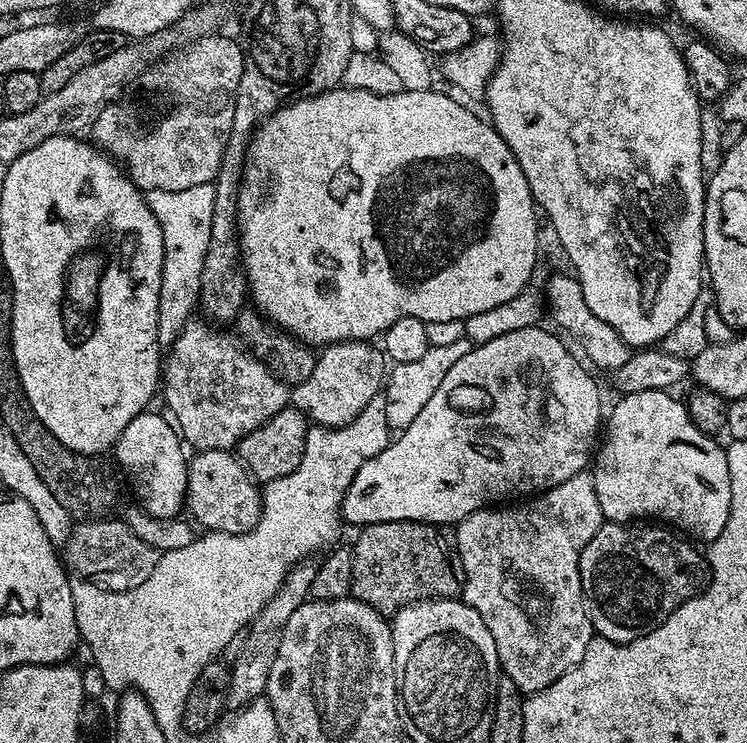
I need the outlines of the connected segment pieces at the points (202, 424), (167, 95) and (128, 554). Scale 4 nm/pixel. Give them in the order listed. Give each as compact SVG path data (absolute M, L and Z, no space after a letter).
M189 322L178 334L178 338L167 349L162 364L162 396L168 403L171 419L179 435L196 450L232 450L239 445L250 430L258 430L278 410L289 407L290 388L283 384L261 360L255 360L242 347L235 335L223 332L223 327L208 322Z
M224 35L203 36L183 50L169 54L145 68L136 77L134 88L152 96L148 104L139 108L134 101L124 99L107 104L91 125L91 139L96 147L111 156L141 192L147 194L150 190L190 190L190 186L202 186L215 181L234 122L236 91L244 69L243 47Z
M101 518L98 520L81 520L73 527L72 533L62 544L62 559L69 573L81 580L89 580L107 592L125 592L142 586L146 578L154 571L161 553L155 552L123 519Z

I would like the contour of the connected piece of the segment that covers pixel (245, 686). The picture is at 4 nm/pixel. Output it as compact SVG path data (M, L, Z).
M304 566L289 568L288 575L284 577L282 586L262 606L262 610L243 633L244 641L236 652L236 657L230 660L228 673L230 674L230 686L228 687L227 707L232 710L245 708L250 702L261 699L267 693L268 679L270 678L270 666L274 666L274 658L278 654L280 645L280 633L284 631L286 622L298 606L302 606L310 596L312 590L312 572L304 569Z

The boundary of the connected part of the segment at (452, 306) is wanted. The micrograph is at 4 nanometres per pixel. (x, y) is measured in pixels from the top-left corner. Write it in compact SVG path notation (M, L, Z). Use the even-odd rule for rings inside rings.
M337 86L330 89L329 92L320 92L317 96L307 96L304 100L294 100L290 104L285 104L256 129L254 148L255 151L257 148L264 155L257 158L256 164L260 168L273 168L276 171L276 189L273 192L266 193L253 206L252 213L245 220L243 217L239 221L238 235L240 238L240 255L244 266L244 278L247 291L250 293L251 303L259 308L268 319L273 320L278 327L292 333L297 340L303 340L309 346L317 346L316 344L327 346L343 340L371 341L374 338L372 336L379 337L387 328L394 326L394 322L398 322L398 318L406 318L407 316L416 316L419 320L429 324L441 324L451 320L465 321L470 314L482 314L482 310L491 310L493 306L502 306L502 302L510 302L510 298L514 298L514 294L518 294L524 288L529 287L531 280L528 279L531 278L532 271L536 268L536 216L538 217L538 209L536 201L532 199L530 186L526 182L526 174L522 170L522 166L518 166L510 146L506 146L504 139L496 133L495 128L487 119L479 120L466 105L459 104L458 101L451 100L450 97L443 96L442 93L436 91L405 92L401 90L389 96L379 96L366 90ZM324 283L332 285L328 289L324 289L320 285Z

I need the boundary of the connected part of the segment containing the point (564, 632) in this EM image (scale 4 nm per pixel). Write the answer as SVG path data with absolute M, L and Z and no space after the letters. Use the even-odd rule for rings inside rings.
M588 470L525 500L528 500L525 504L516 504L513 508L504 508L508 506L480 508L455 525L454 531L456 545L460 551L462 566L464 567L462 599L465 604L470 605L474 610L478 610L478 614L482 614L482 622L486 622L486 630L490 630L490 635L494 638L494 646L500 654L500 666L503 675L509 676L520 687L521 692L531 694L541 692L546 686L550 686L557 676L561 676L565 672L570 661L579 660L581 656L586 654L586 646L590 646L594 633L588 617L588 607L584 604L584 591L580 581L580 555L586 546L586 542L590 542L590 538L594 538L594 534L600 529L600 525L605 523L605 518L598 506L598 494L594 490L591 471Z

